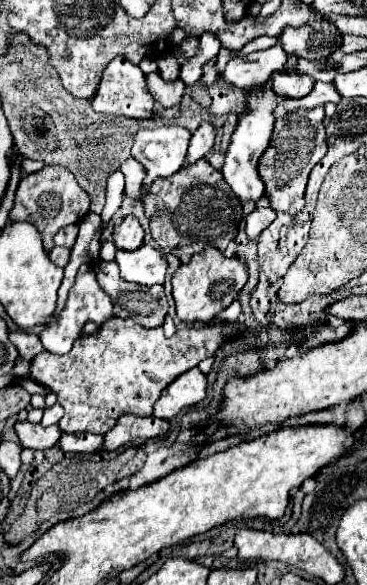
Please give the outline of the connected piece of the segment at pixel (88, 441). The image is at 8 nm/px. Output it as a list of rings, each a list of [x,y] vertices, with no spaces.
[[[64,433],[60,439],[60,449],[72,451],[72,453],[98,453],[98,451],[102,451],[102,443],[104,443],[102,435],[94,435],[94,433],[70,435],[70,433]]]

